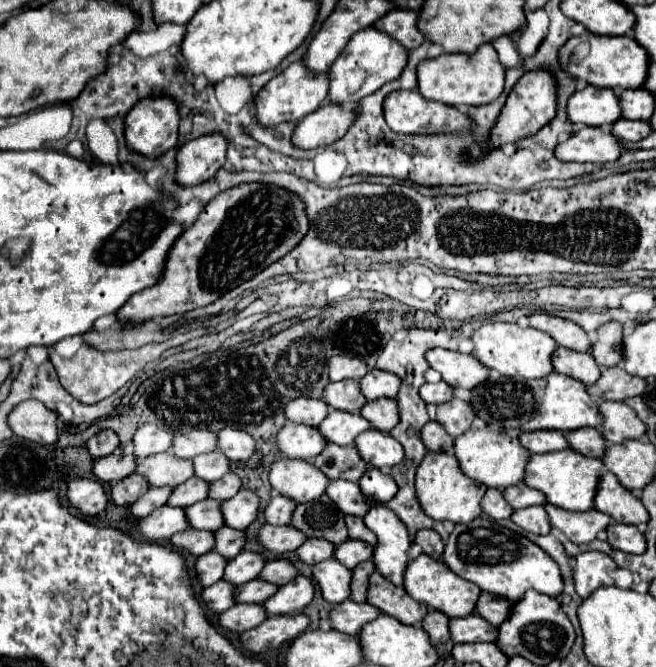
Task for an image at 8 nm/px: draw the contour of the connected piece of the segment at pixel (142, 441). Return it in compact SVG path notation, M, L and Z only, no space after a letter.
M144 424L134 434L134 454L136 458L142 460L150 454L166 452L168 448L172 448L172 442L174 442L174 434L166 430L158 430L158 426L154 424Z

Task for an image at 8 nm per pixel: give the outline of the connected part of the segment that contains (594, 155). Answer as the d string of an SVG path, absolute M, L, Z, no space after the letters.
M584 126L554 150L560 162L614 162L620 156L620 142L604 128Z

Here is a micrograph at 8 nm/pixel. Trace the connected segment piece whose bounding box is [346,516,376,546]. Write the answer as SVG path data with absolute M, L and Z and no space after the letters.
M346 516L346 526L348 526L348 532L350 532L350 538L354 540L362 540L362 542L368 542L368 544L376 544L376 536L374 532L370 532L364 524L362 518L358 516Z

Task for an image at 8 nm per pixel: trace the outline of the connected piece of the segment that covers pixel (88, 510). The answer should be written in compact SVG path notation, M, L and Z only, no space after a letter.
M72 480L68 484L68 498L74 508L78 508L86 516L100 514L108 504L108 492L98 480Z

